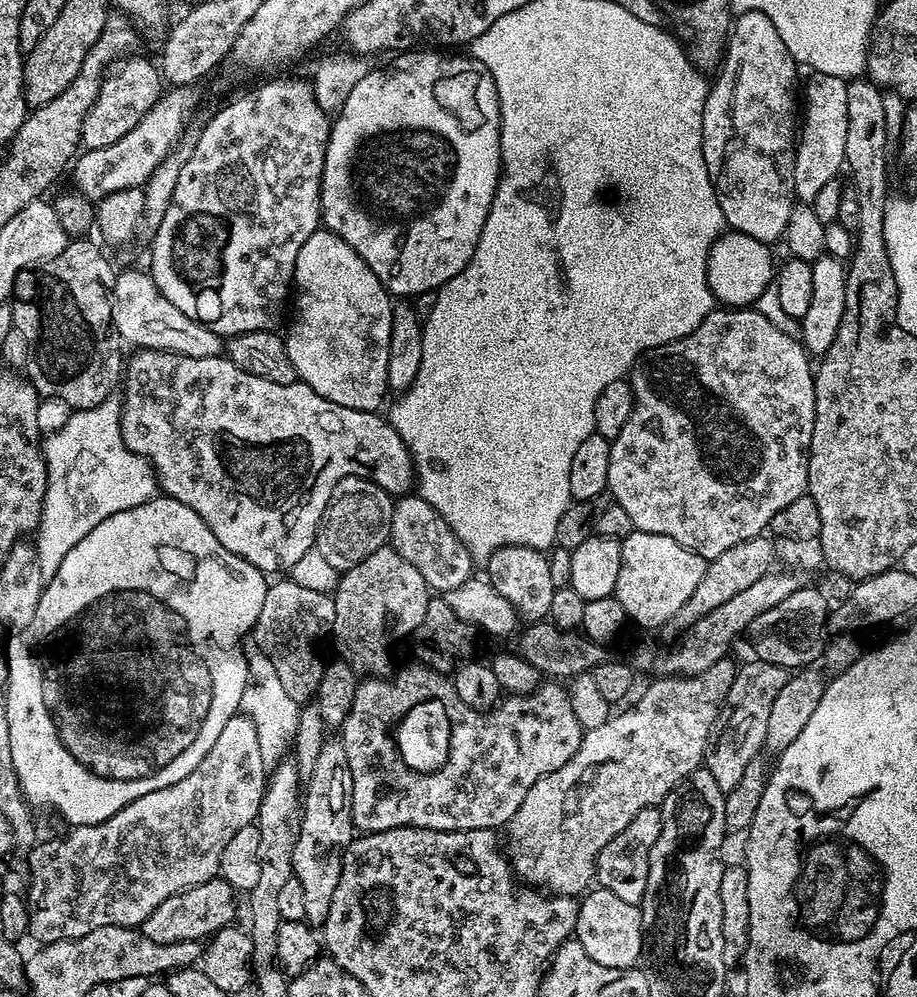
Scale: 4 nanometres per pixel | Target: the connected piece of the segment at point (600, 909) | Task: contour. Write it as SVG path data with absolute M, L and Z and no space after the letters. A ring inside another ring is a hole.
M603 886L593 887L583 899L579 901L580 909L574 933L575 939L580 942L583 955L586 954L594 963L601 964L604 967L601 969L604 970L635 969L632 967L635 964L637 967L641 963L644 951L644 927L640 921L639 907L630 902L624 902L622 898L618 898L618 894L614 894L612 888Z

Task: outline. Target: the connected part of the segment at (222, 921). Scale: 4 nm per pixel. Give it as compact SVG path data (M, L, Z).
M223 878L208 880L193 888L187 888L185 892L174 894L162 902L142 925L144 935L159 944L170 942L186 942L187 940L203 941L211 938L222 928L227 927L236 916L236 900L234 889Z

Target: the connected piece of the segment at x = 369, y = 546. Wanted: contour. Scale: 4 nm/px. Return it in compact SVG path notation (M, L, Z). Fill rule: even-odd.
M357 474L342 478L342 482L334 486L334 494L330 494L330 502L326 502L326 510L320 515L320 524L316 527L315 551L320 552L322 558L326 558L326 562L338 570L353 568L358 562L370 558L370 554L389 543L392 534L393 497L379 488L375 479L368 477L367 480L366 477L367 475Z

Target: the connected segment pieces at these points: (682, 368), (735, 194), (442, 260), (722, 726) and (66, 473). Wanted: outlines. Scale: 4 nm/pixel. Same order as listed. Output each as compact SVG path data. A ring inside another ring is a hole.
M740 306L735 310L714 310L689 336L657 348L649 348L632 365L630 383L634 406L626 426L622 426L622 434L610 441L612 449L607 491L612 493L613 501L620 504L626 514L630 514L630 522L635 531L674 538L674 542L698 553L704 561L711 562L726 554L730 546L738 546L738 542L746 542L761 535L769 527L774 514L807 493L808 447L816 421L816 382L813 365L808 365L810 356L805 345L797 337L796 341L789 332L778 329L760 310L748 306Z
M742 12L735 17L734 23L730 28L730 35L726 41L726 51L724 59L718 69L718 75L714 83L709 87L708 97L704 103L704 113L702 114L702 154L706 158L706 170L714 186L714 194L718 198L718 206L722 206L724 223L729 229L746 234L750 238L760 240L763 244L771 245L772 240L778 241L785 235L787 223L790 220L791 210L794 205L794 193L792 190L792 171L796 161L794 151L794 133L798 128L798 120L792 117L792 111L798 108L798 92L796 88L796 71L798 65L788 52L788 47L782 42L774 22L766 18L766 14L761 12Z
M408 50L403 53L403 56L405 55L404 68L392 68L389 72L372 72L372 70L368 70L359 80L353 83L346 102L339 108L338 115L332 120L332 132L328 135L328 145L324 154L324 177L320 179L320 215L323 227L327 231L339 234L368 263L370 270L374 270L376 277L384 283L384 287L396 298L412 298L408 296L420 296L423 292L435 293L447 280L454 278L454 274L458 274L468 265L470 258L474 254L474 246L478 246L478 238L482 234L482 226L486 222L488 211L496 197L496 188L500 184L502 175L500 167L500 99L498 98L498 90L490 70L486 70L486 66L482 62L473 60L471 55L468 54L464 54L464 56L439 56L436 52L412 51Z
M757 658L750 660L749 664L736 668L736 677L730 690L722 697L720 714L716 717L716 726L709 739L708 749L704 751L703 767L710 770L714 782L718 782L718 790L724 793L732 791L738 785L746 764L761 755L774 698L781 693L782 686L786 685L790 677L789 669L782 666Z
M109 398L93 408L82 408L71 413L72 417L57 430L56 436L45 435L42 440L44 463L48 465L48 485L44 491L44 513L40 515L40 527L35 533L34 545L40 576L44 582L58 574L62 558L98 526L122 510L142 506L157 495L156 473L143 456L134 454L126 446L120 433L121 401Z

